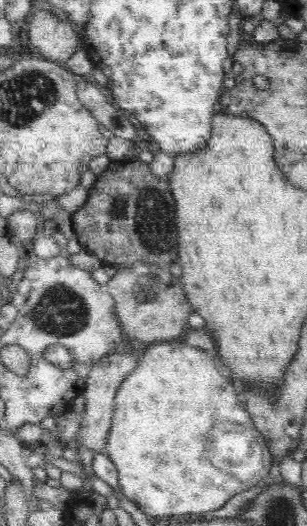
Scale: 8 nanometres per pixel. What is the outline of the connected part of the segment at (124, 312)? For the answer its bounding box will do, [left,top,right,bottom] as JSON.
[104,261,195,344]

